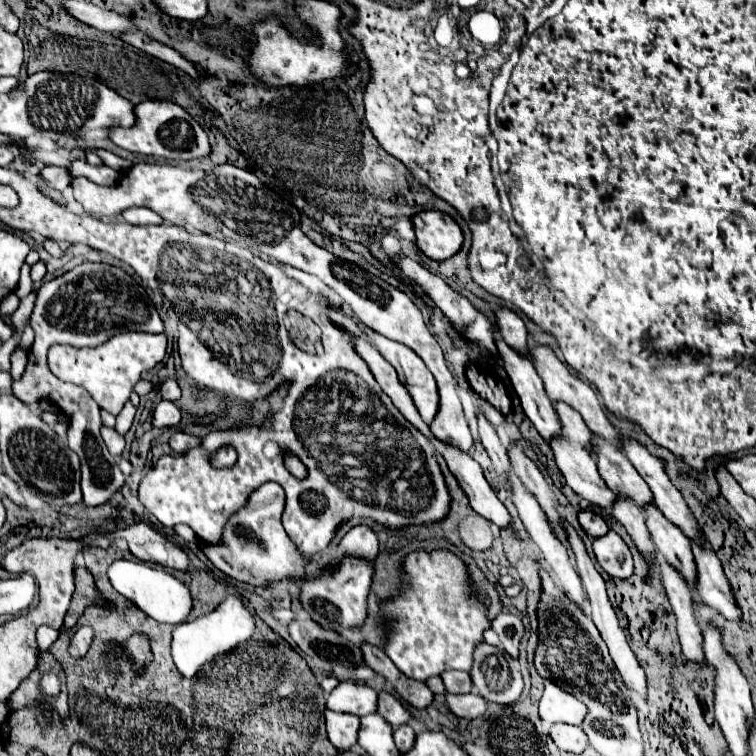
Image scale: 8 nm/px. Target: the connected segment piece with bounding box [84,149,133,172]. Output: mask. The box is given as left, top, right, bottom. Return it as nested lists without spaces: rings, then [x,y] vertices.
[[[84,149],[84,155],[86,153],[96,153],[96,155],[103,159],[105,165],[119,172],[128,171],[133,166],[129,161],[103,149]]]

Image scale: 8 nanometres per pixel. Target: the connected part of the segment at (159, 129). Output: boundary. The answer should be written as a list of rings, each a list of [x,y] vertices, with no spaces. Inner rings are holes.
[[[148,99],[136,105],[136,117],[138,117],[138,123],[128,129],[110,129],[110,139],[126,151],[166,157],[166,159],[184,159],[184,161],[204,159],[212,153],[212,145],[208,141],[206,131],[186,109],[182,109],[174,101]]]

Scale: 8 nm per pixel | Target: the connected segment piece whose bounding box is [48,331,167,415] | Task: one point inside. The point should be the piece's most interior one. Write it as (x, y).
(108, 372)

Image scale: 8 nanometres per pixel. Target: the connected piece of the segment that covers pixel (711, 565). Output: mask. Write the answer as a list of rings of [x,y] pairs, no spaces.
[[[690,541],[690,547],[696,557],[696,595],[700,595],[700,599],[714,607],[724,619],[738,621],[740,609],[736,607],[728,579],[722,571],[720,559],[712,551],[712,545],[708,543],[704,547],[696,547],[696,543]]]

